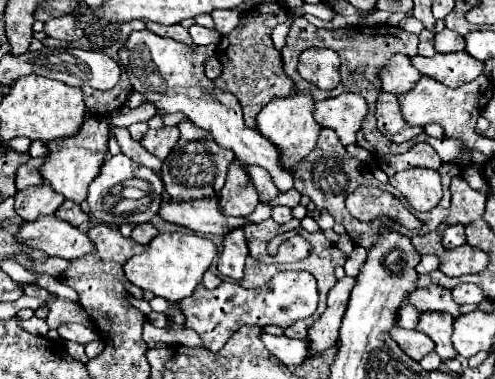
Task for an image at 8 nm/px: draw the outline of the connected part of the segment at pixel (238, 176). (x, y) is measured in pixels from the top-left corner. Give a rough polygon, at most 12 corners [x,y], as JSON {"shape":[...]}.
{"shape":[[239,160],[231,162],[219,192],[225,216],[247,216],[257,190]]}

